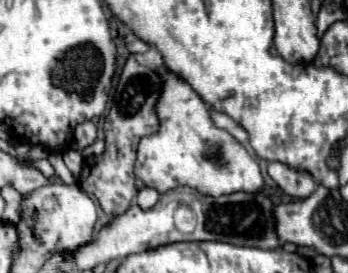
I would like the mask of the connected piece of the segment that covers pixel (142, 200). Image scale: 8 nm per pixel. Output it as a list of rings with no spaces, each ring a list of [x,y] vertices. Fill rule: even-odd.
[[[144,187],[144,189],[140,189],[138,195],[136,195],[136,205],[138,205],[140,209],[148,211],[148,209],[152,209],[152,207],[158,203],[158,197],[160,197],[160,193],[156,193],[156,189]]]

